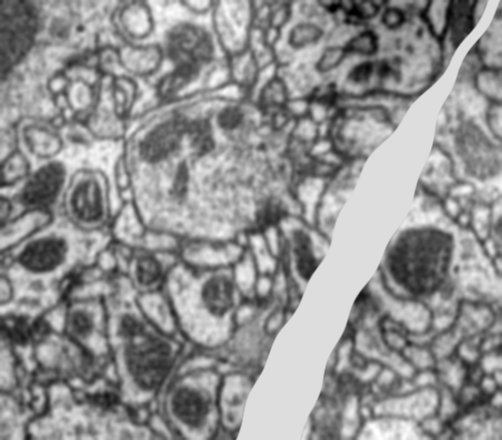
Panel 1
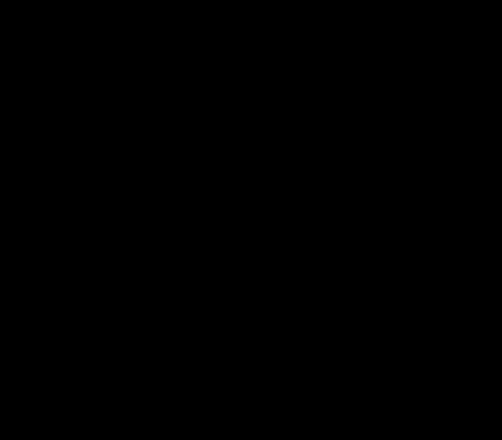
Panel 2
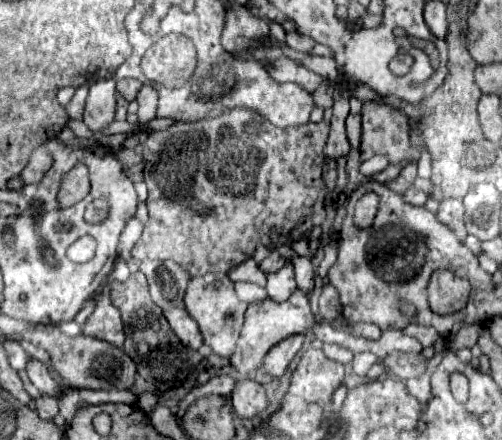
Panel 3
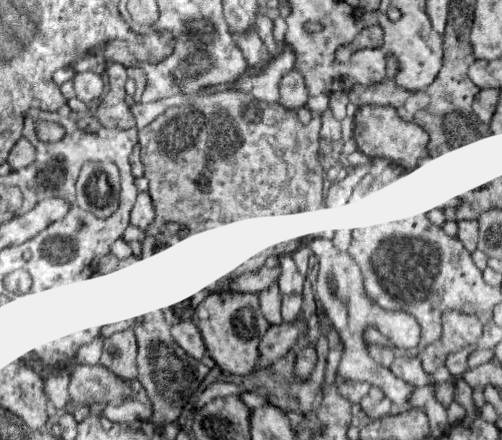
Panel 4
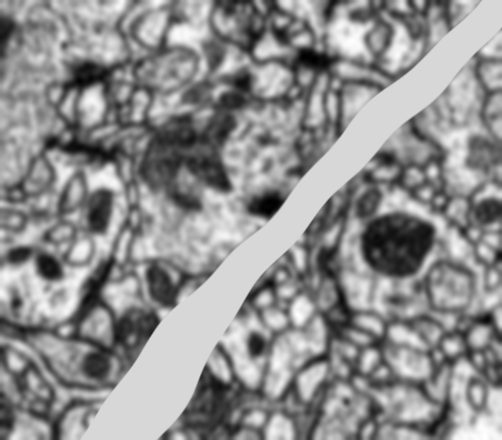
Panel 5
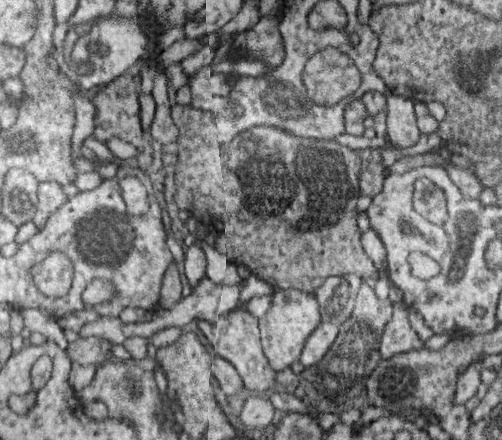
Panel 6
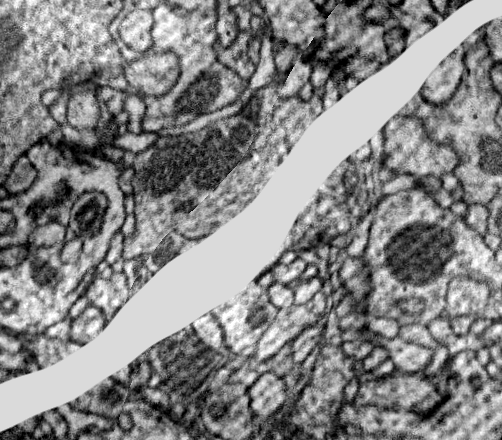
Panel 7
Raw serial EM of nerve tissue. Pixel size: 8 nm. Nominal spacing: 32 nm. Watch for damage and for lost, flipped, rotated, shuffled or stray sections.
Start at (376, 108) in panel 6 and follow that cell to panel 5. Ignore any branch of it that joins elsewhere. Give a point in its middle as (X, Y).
(121, 91)

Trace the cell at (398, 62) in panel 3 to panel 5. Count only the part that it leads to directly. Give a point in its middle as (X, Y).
(378, 40)

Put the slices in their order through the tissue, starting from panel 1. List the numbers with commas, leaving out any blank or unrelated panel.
1, 4, 7, 5, 3, 6

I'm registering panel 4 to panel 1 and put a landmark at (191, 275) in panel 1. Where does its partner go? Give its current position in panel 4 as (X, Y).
(221, 304)

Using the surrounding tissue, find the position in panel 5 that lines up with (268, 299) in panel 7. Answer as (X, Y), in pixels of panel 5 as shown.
(265, 321)

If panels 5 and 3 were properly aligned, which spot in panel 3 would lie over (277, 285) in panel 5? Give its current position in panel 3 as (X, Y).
(258, 260)

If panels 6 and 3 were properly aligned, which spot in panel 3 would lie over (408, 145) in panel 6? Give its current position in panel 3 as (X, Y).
(94, 129)

